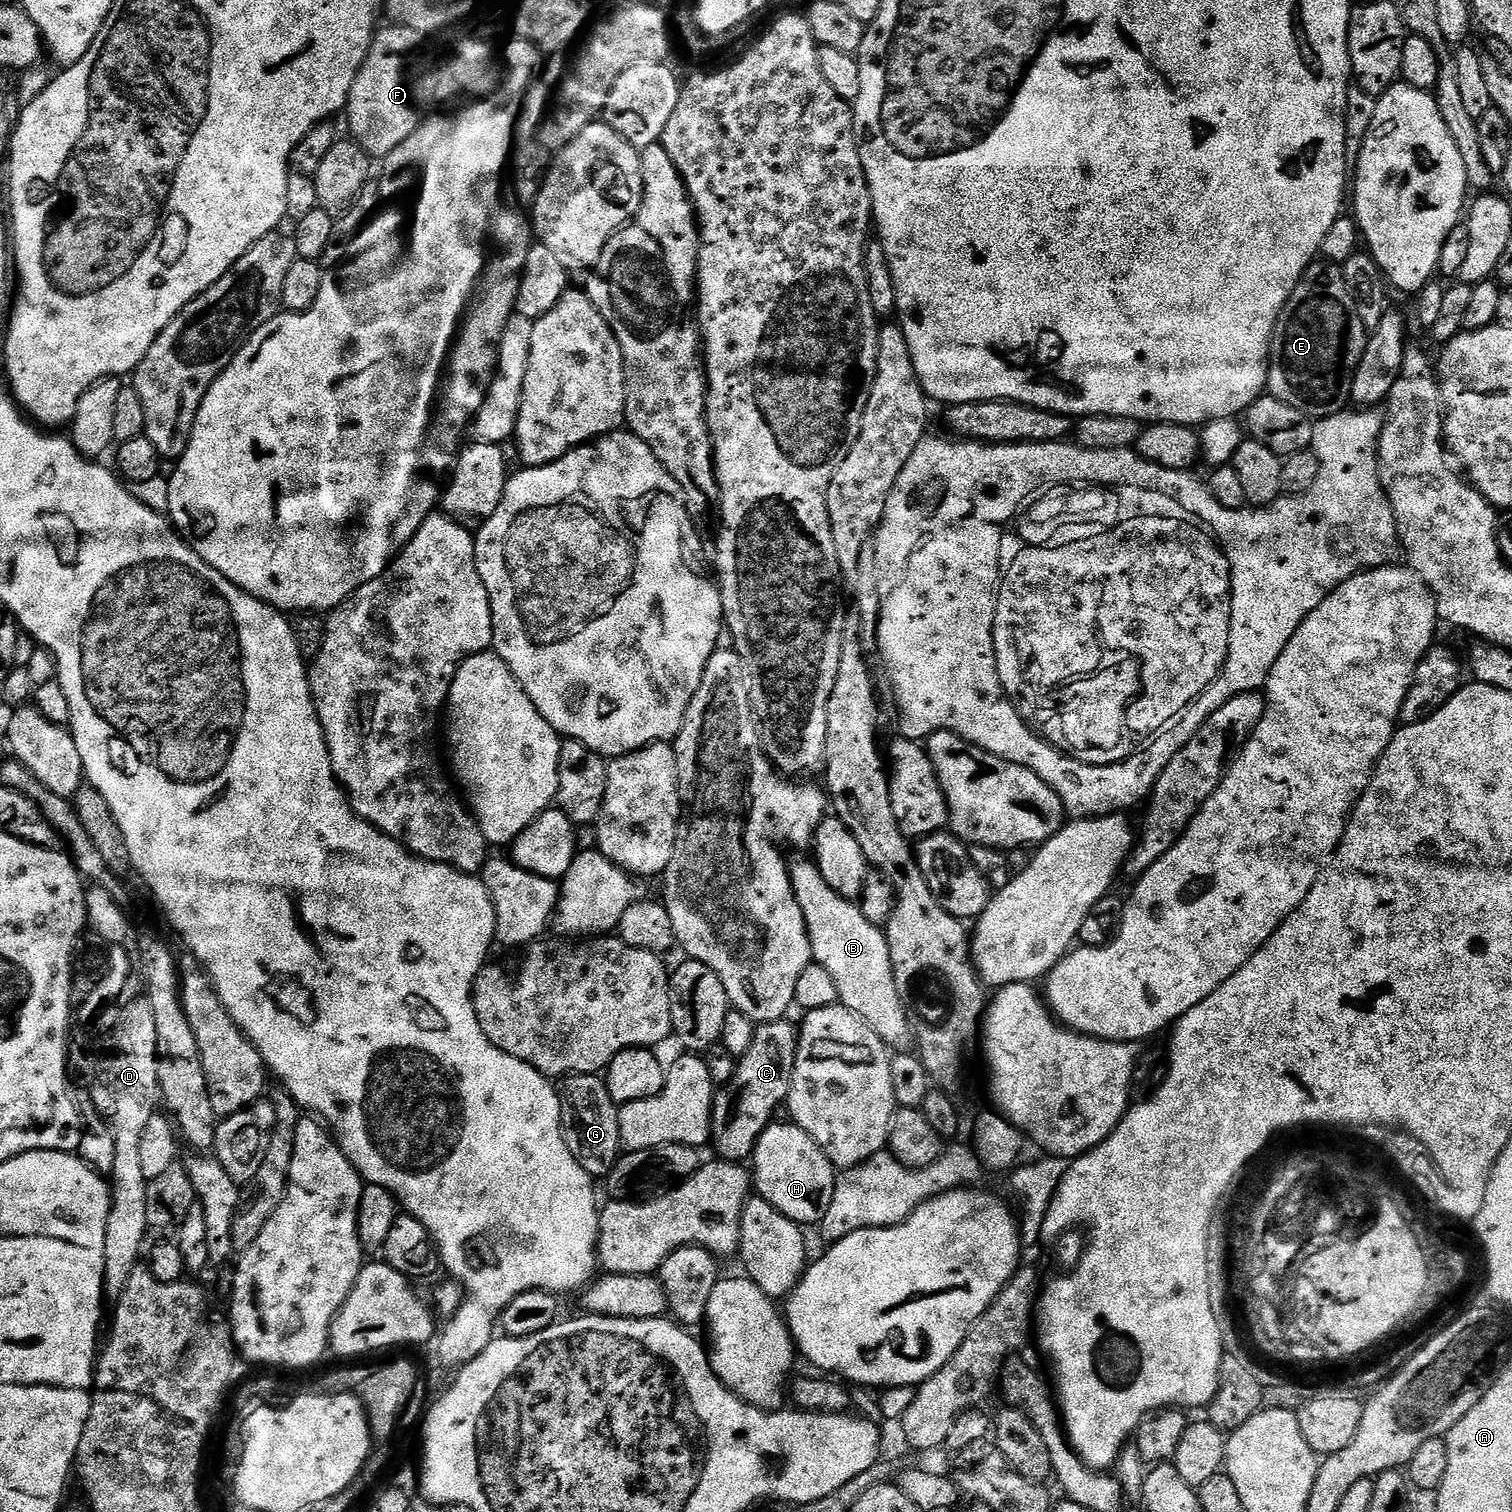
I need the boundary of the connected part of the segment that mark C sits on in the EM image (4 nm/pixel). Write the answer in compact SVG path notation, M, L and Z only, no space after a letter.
M785 1018L783 1020L771 1020L770 1022L766 1022L765 1024L756 1024L755 1032L753 1034L753 1042L750 1043L750 1048L746 1050L744 1054L742 1054L736 1061L736 1069L734 1070L734 1078L728 1084L719 1085L715 1089L714 1095L712 1097L712 1134L710 1137L711 1147L716 1147L715 1155L722 1160L730 1160L733 1162L744 1162L755 1153L756 1143L758 1142L758 1138L768 1129L768 1125L773 1123L776 1111L781 1111L782 1105L787 1101L788 1091L790 1090L790 1086L792 1085L792 1067L794 1066L794 1062L796 1061L796 1047L798 1046L798 1042L800 1041L800 1033L798 1031L797 1025L795 1023L791 1024L791 1019Z

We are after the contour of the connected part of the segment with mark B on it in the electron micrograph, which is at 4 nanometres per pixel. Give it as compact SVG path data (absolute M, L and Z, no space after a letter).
M815 859L792 860L788 869L798 906L806 918L812 959L828 971L838 986L839 1003L858 1014L889 1046L909 1043L912 1026L898 994L890 962L890 946L883 931L875 928L860 912L859 903L834 891L824 880Z

